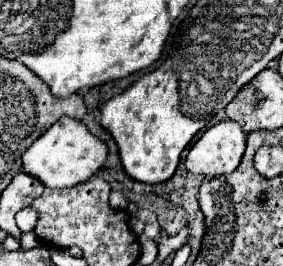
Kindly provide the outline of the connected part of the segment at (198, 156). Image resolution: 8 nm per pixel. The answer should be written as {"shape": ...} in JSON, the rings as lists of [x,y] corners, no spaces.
{"shape":[[[232,120],[218,122],[216,126],[208,128],[190,148],[186,168],[192,174],[202,174],[208,178],[230,174],[238,168],[244,148],[246,136],[242,128]]]}

